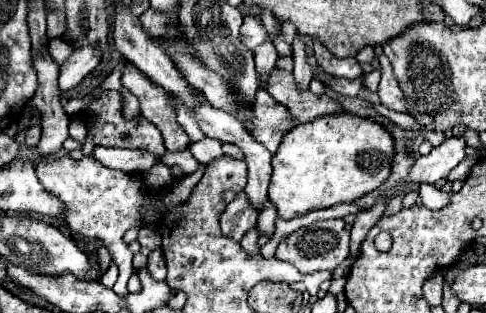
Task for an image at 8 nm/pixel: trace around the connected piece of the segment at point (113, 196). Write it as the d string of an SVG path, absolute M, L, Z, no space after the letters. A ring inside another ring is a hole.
M51 154L51 156L41 156L35 164L35 170L37 170L37 178L41 180L41 184L51 192L51 194L57 194L57 198L61 198L61 202L65 202L65 206L69 206L69 214L65 218L67 222L67 230L71 234L79 234L83 238L99 238L103 240L103 244L107 246L113 262L118 266L118 279L113 286L113 290L122 296L128 294L127 282L134 272L132 265L133 253L129 250L128 245L123 241L125 232L129 228L135 228L135 226L141 226L143 218L141 218L141 208L145 206L145 202L149 198L153 198L153 194L159 194L159 192L153 192L153 190L147 190L143 184L139 186L139 174L125 174L121 170L109 170L105 168L103 164L97 164L95 158L81 158L81 160L73 160L71 156L67 154Z

